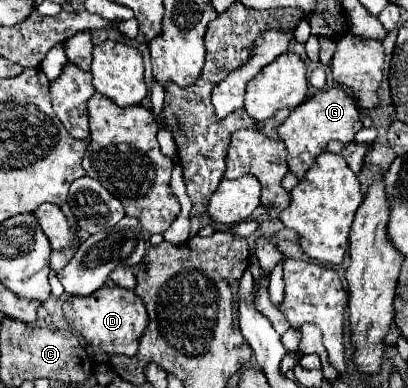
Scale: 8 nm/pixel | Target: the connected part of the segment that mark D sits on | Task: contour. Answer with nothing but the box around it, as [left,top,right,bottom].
[63,284,149,362]

